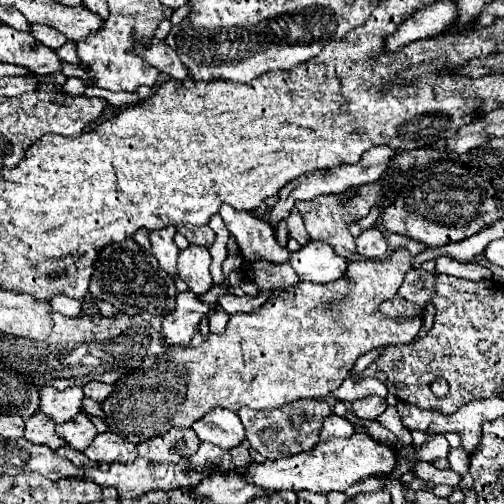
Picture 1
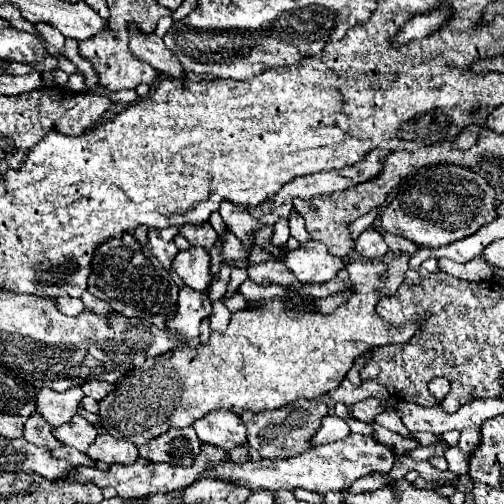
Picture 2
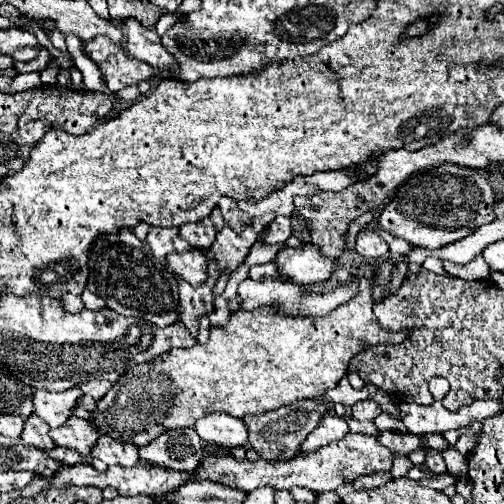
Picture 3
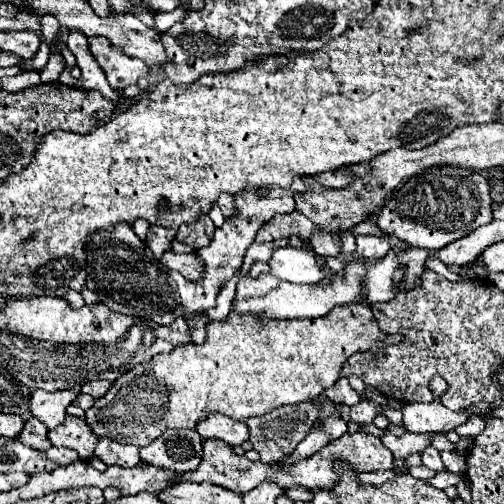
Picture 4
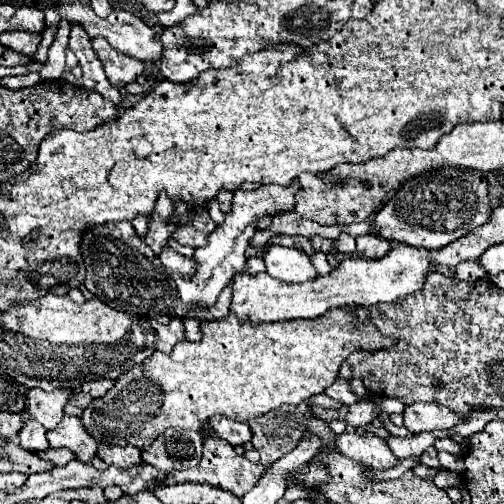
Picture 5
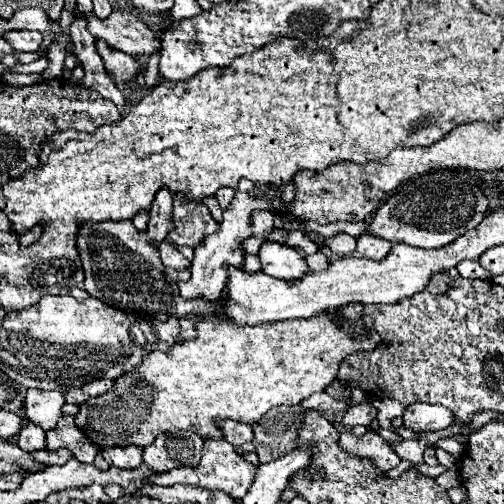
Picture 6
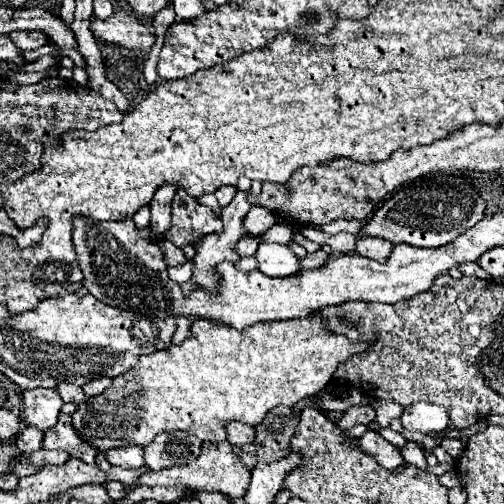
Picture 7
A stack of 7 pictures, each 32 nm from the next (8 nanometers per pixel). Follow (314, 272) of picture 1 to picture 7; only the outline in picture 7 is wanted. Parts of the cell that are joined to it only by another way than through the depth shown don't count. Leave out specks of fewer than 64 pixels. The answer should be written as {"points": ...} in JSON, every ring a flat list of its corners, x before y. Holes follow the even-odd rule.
{"points":[[260,242,256,260,258,260,260,272,264,272,266,276,274,276,274,278,296,276,304,270,300,264,300,258,288,246,280,246,280,244]]}

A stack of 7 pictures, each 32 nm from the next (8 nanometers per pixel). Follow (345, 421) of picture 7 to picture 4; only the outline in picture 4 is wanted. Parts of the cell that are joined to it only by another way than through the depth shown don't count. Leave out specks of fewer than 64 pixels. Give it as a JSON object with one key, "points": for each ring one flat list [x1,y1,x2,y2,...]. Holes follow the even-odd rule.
{"points":[[360,400,358,404,354,404,350,408,350,420,360,422,360,424,372,422,378,414,382,414,382,408,376,402,372,402,372,400]]}

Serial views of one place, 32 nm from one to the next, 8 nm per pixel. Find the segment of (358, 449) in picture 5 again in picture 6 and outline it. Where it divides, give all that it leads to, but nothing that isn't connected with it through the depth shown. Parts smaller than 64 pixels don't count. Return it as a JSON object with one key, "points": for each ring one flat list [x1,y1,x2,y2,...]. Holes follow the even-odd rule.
{"points":[[368,430,364,436,354,436,350,432,340,434,340,448,352,456,360,456,370,460,378,470,386,472,400,464,400,458,390,448,386,440,382,440,374,430]]}

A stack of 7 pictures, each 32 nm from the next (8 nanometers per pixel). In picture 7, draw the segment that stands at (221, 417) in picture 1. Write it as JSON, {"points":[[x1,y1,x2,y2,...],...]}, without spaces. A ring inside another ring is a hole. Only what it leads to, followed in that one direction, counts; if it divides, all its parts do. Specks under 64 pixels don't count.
{"points":[[228,422,226,426,226,434,228,434,228,442,232,446,244,446,254,442,254,428,242,422]]}

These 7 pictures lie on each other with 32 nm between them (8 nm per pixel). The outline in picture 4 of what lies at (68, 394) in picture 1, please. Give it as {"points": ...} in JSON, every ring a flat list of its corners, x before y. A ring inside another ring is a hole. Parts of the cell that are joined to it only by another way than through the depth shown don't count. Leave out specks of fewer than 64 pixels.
{"points":[[34,390,30,398,30,410,32,414,42,420,48,428,56,428,66,418,66,408,76,400,80,390,60,390,60,392,46,392,46,390]]}

